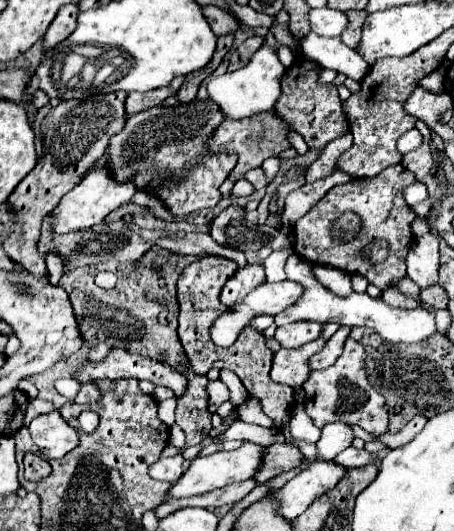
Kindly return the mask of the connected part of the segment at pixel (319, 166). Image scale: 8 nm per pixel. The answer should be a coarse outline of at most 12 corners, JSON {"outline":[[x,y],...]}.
{"outline":[[347,133],[329,143],[307,169],[305,183],[337,171],[337,159],[353,144]]}

